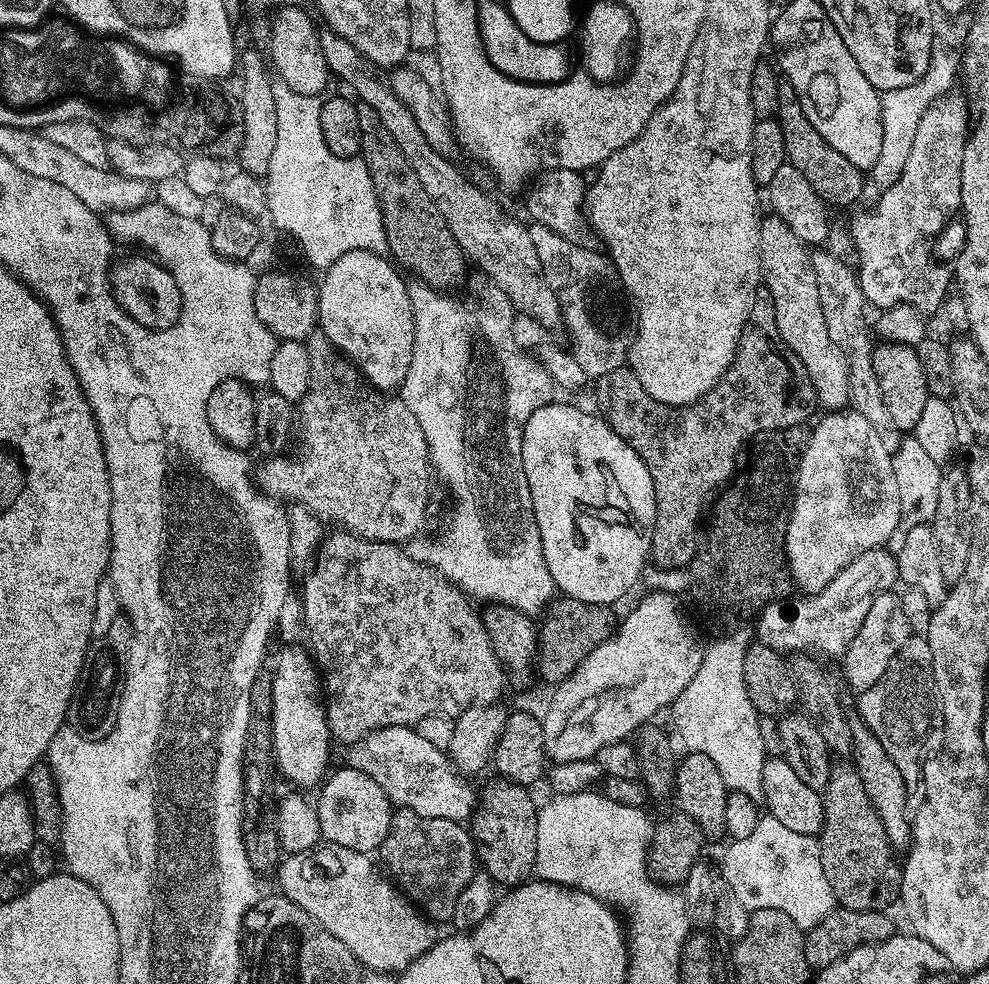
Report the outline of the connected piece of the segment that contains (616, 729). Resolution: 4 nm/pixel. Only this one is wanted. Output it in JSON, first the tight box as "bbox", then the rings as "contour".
{"bbox":[542,591,704,764],"contour":[[[649,591],[648,596],[644,596],[632,609],[628,612],[628,617],[619,621],[618,627],[612,633],[609,640],[604,640],[594,649],[588,657],[584,659],[580,665],[573,670],[561,684],[555,685],[551,689],[552,701],[548,704],[548,709],[542,712],[544,722],[544,751],[549,761],[561,764],[562,762],[578,762],[579,760],[590,760],[596,757],[598,750],[602,750],[602,746],[610,746],[610,742],[618,742],[619,740],[628,740],[637,730],[644,727],[653,719],[655,712],[667,709],[678,698],[682,690],[686,689],[690,680],[694,678],[700,664],[702,664],[704,648],[700,640],[696,637],[696,632],[692,629],[690,621],[684,617],[684,612],[680,609],[676,602],[677,597],[671,592]]]}

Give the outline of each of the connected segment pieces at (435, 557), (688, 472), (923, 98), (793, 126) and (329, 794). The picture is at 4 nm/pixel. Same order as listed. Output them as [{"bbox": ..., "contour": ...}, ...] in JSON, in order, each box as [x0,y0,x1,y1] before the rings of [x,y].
[{"bbox":[398,282,558,614],"contour":[[[412,282],[407,285],[410,302],[415,312],[416,342],[413,346],[413,354],[410,359],[410,368],[406,372],[405,380],[400,384],[398,395],[404,405],[418,418],[418,426],[422,426],[422,434],[426,438],[428,447],[428,459],[437,477],[440,476],[448,483],[452,496],[456,499],[456,505],[452,508],[452,517],[448,520],[448,529],[441,536],[433,540],[415,538],[407,541],[406,551],[410,558],[418,562],[428,564],[435,572],[441,572],[445,578],[455,584],[465,596],[473,601],[484,600],[485,605],[505,604],[529,614],[540,614],[547,609],[553,600],[557,599],[558,589],[554,578],[550,578],[550,570],[546,566],[546,558],[542,554],[542,534],[538,534],[538,522],[534,518],[534,502],[530,498],[530,486],[526,482],[526,474],[522,466],[522,434],[530,414],[542,406],[553,403],[554,385],[552,378],[546,369],[536,360],[531,351],[523,352],[516,341],[516,332],[512,329],[512,316],[514,309],[511,301],[503,294],[495,294],[489,300],[459,300],[456,296],[447,296],[444,290],[437,290],[433,285],[423,282]]]},{"bbox":[596,286,818,569],"contour":[[[763,286],[756,289],[748,321],[744,324],[743,334],[728,369],[699,400],[683,407],[659,404],[654,398],[650,398],[650,394],[646,394],[642,382],[638,382],[631,368],[621,366],[612,368],[597,378],[596,404],[599,415],[636,451],[638,458],[646,462],[646,470],[650,470],[656,499],[651,563],[660,568],[685,569],[691,565],[698,547],[696,531],[699,528],[701,531],[700,515],[703,512],[705,515],[706,512],[704,498],[712,491],[715,493],[723,489],[732,479],[732,473],[738,467],[738,457],[748,441],[759,432],[805,423],[809,419],[807,416],[818,408],[814,382],[810,382],[810,374],[806,374],[806,366],[802,366],[798,354],[784,345],[784,339],[776,325],[772,295]]]},{"bbox":[870,42,958,182],"contour":[[[940,42],[933,43],[930,66],[926,66],[926,74],[905,88],[890,90],[880,98],[882,110],[882,150],[878,153],[878,162],[870,170],[870,176],[883,182],[897,180],[906,166],[906,158],[910,158],[910,146],[914,146],[914,133],[918,130],[918,122],[922,122],[922,114],[930,110],[930,106],[944,99],[953,91],[952,83],[958,80],[958,56]]]},{"bbox":[778,78,865,208],"contour":[[[787,78],[781,79],[778,86],[778,102],[778,119],[786,142],[788,163],[794,166],[794,170],[802,173],[802,178],[806,178],[806,182],[810,182],[810,186],[820,195],[825,205],[837,204],[838,207],[844,208],[847,204],[858,203],[860,195],[864,192],[865,173],[858,166],[854,166],[854,162],[848,161],[843,154],[838,154],[838,150],[834,150],[834,146],[830,146],[830,142],[826,142],[826,138],[822,138],[822,134],[814,130],[814,126],[810,126],[810,118],[806,118],[798,94]]]},{"bbox":[315,766,394,854],"contour":[[[341,766],[334,772],[323,781],[319,789],[320,800],[315,801],[321,837],[328,844],[337,844],[367,854],[375,853],[390,830],[394,811],[392,801],[386,790],[382,790],[382,786],[370,778],[370,774],[347,766]]]}]

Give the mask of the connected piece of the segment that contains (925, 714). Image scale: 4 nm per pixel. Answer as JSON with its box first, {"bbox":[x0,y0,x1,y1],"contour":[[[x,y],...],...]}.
{"bbox":[858,634,944,790],"contour":[[[919,634],[909,636],[906,646],[902,646],[902,650],[894,654],[894,662],[886,666],[886,674],[882,674],[882,678],[878,678],[878,682],[874,682],[870,690],[859,693],[858,700],[860,700],[859,719],[880,739],[894,766],[898,766],[898,774],[902,774],[904,785],[909,790],[919,789],[925,759],[933,755],[944,742],[944,719],[934,691],[932,659],[927,639]]]}

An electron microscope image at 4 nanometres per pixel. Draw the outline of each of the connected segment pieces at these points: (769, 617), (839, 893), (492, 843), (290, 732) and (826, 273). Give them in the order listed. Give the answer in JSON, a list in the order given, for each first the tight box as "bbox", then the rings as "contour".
[{"bbox":[754,547,899,657],"contour":[[[885,547],[866,550],[844,566],[822,590],[769,603],[757,615],[754,628],[757,639],[781,654],[818,652],[841,657],[858,634],[874,597],[891,591],[899,581],[896,555],[888,551]]]},{"bbox":[818,758,902,912],"contour":[[[840,758],[833,763],[822,795],[824,825],[818,837],[820,857],[822,870],[826,870],[826,882],[830,882],[837,905],[860,912],[878,912],[887,909],[887,904],[895,905],[900,899],[902,864],[851,759]]]},{"bbox":[470,778,538,890],"contour":[[[496,778],[479,797],[476,811],[470,817],[470,831],[472,839],[476,842],[479,859],[482,861],[483,871],[488,873],[490,879],[498,886],[511,890],[518,884],[523,884],[535,873],[536,859],[538,858],[538,811],[537,801],[532,801],[532,796],[527,787],[516,784],[513,780]]]},{"bbox":[271,648,328,785],"contour":[[[284,648],[276,660],[276,672],[271,673],[272,754],[279,775],[288,780],[309,780],[319,785],[328,768],[328,714],[322,699],[322,676],[309,649]]]},{"bbox":[811,250,902,452],"contour":[[[816,250],[811,253],[814,282],[818,282],[818,298],[822,302],[826,330],[830,330],[830,342],[838,346],[848,367],[848,381],[850,382],[848,399],[851,411],[862,414],[862,418],[866,418],[866,422],[874,426],[878,439],[881,440],[882,446],[886,446],[888,452],[896,452],[902,439],[902,433],[898,430],[898,426],[894,426],[890,413],[886,411],[886,402],[882,402],[882,390],[878,390],[878,378],[874,374],[874,358],[872,357],[874,336],[870,331],[869,309],[866,307],[862,294],[857,269],[853,265],[851,268],[842,257],[824,251],[828,250]]]}]

